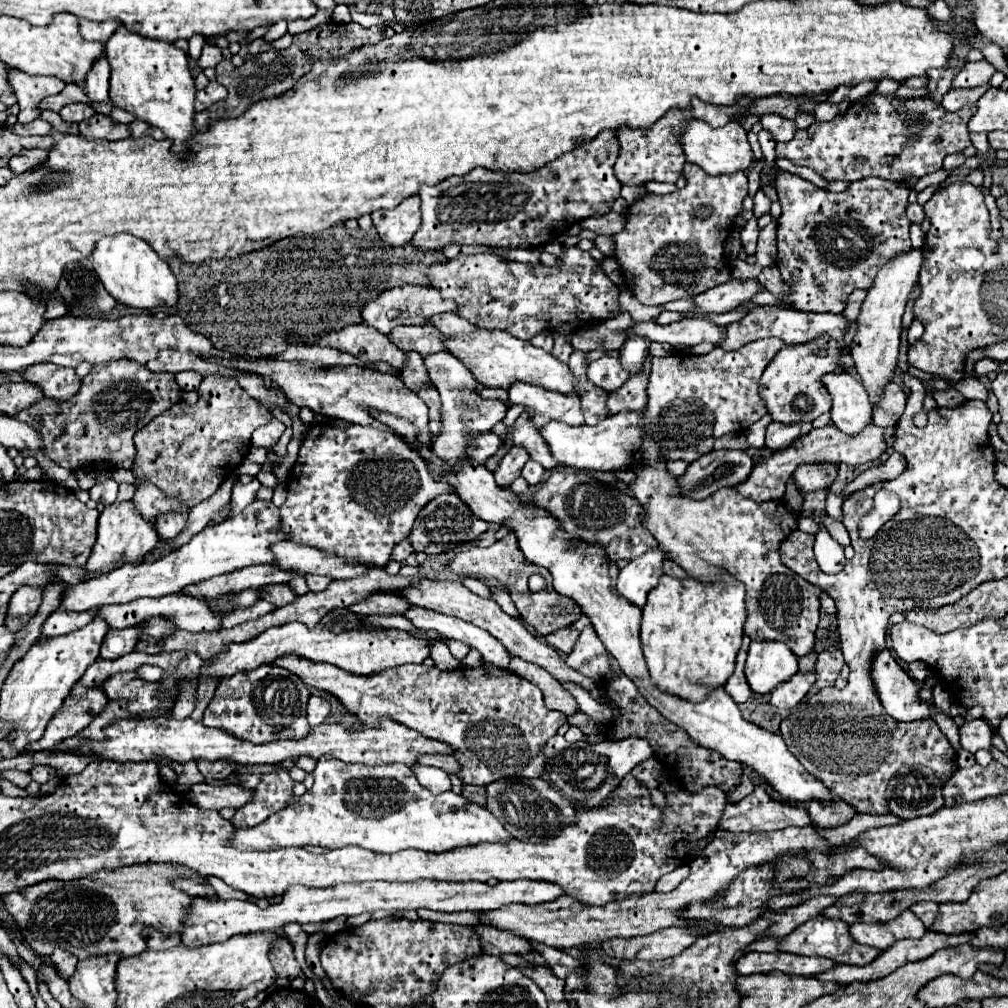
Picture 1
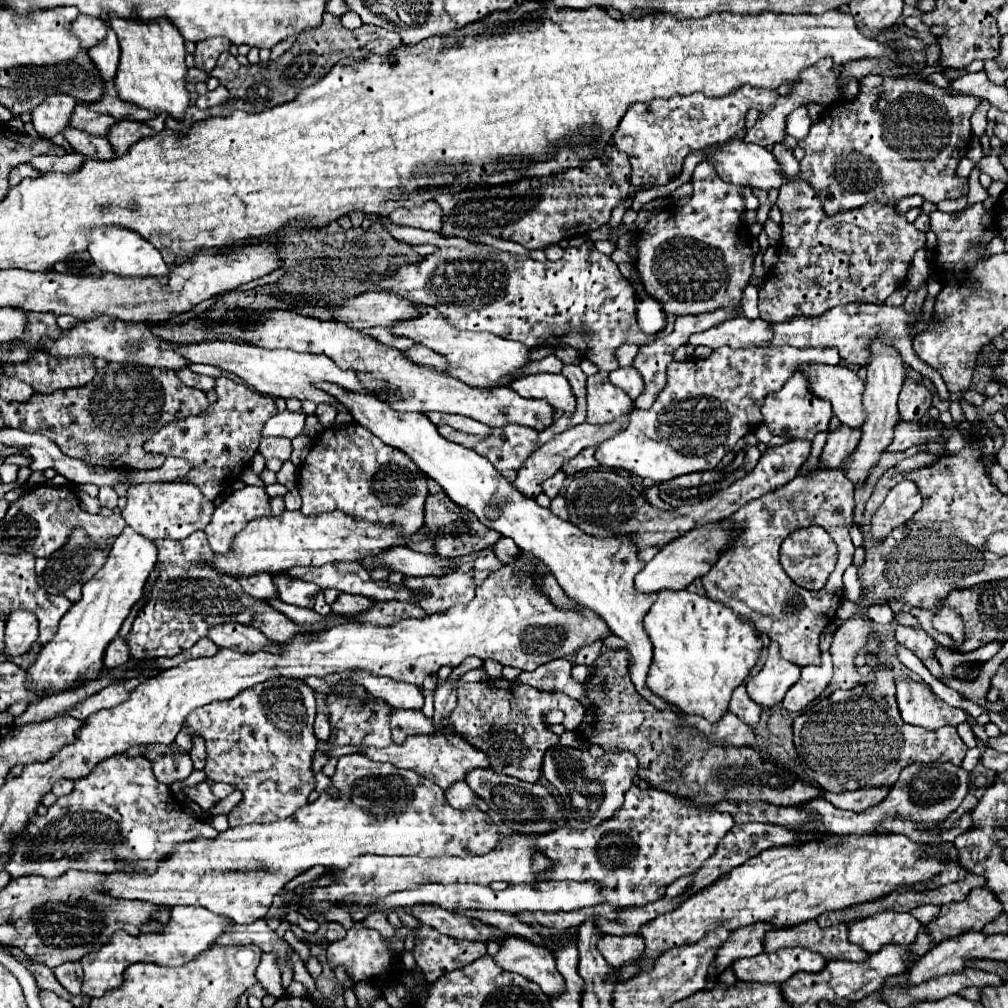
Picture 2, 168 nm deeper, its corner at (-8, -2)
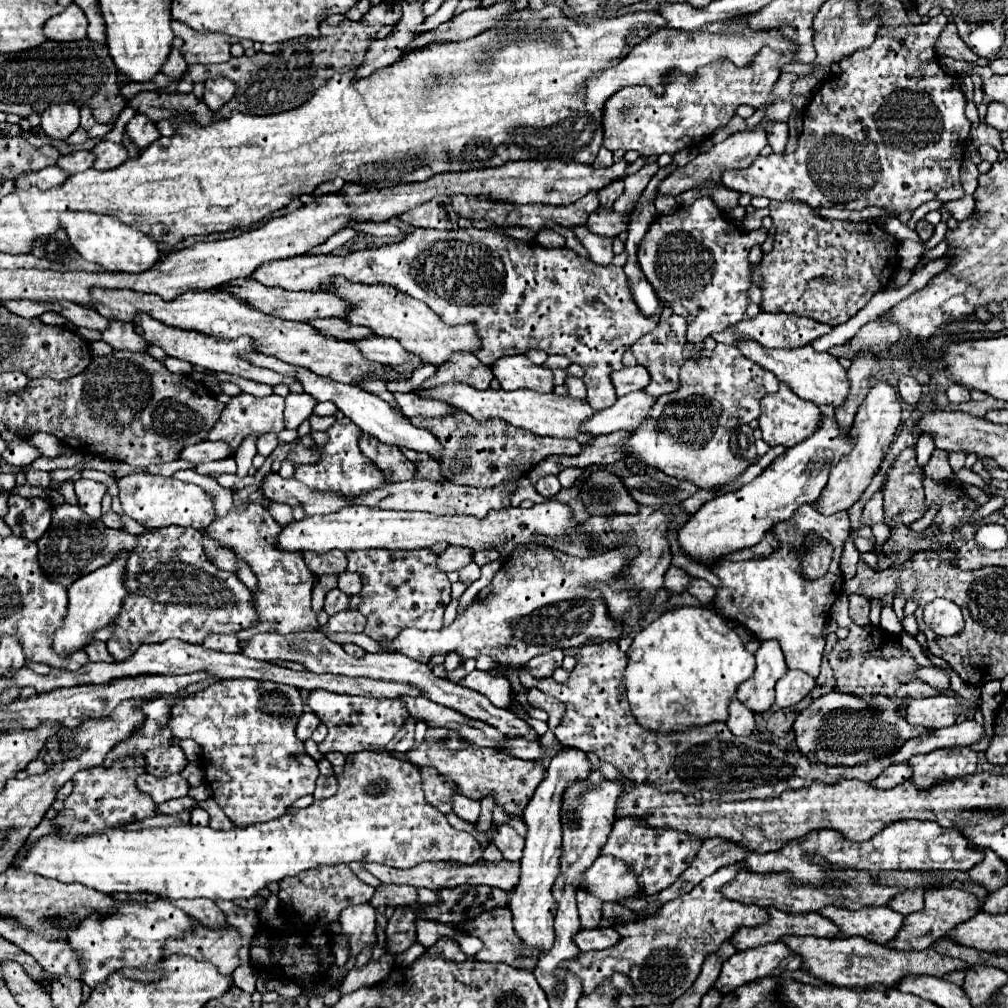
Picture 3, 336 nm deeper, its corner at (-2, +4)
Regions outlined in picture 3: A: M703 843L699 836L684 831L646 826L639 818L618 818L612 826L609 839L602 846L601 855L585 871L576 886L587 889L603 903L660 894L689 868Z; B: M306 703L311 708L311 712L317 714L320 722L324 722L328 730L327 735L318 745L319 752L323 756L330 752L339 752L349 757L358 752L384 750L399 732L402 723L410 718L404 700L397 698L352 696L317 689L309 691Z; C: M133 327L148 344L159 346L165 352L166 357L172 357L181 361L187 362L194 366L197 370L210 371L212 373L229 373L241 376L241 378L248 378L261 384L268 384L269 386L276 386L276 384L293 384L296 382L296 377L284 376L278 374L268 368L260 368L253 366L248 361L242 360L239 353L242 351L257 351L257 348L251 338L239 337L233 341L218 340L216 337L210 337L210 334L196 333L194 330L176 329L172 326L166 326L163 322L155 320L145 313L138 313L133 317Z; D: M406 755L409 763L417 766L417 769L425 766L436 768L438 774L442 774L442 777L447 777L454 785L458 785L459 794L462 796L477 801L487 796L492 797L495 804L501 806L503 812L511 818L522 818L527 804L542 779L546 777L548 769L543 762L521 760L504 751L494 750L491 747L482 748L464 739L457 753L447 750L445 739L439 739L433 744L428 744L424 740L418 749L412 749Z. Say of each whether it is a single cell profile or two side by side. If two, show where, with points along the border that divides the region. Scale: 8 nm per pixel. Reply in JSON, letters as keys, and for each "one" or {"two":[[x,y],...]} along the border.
{"A":{"two":[[601,855],[608,854],[619,857],[632,871],[644,894]]},"B":"one","C":"one","D":"one"}

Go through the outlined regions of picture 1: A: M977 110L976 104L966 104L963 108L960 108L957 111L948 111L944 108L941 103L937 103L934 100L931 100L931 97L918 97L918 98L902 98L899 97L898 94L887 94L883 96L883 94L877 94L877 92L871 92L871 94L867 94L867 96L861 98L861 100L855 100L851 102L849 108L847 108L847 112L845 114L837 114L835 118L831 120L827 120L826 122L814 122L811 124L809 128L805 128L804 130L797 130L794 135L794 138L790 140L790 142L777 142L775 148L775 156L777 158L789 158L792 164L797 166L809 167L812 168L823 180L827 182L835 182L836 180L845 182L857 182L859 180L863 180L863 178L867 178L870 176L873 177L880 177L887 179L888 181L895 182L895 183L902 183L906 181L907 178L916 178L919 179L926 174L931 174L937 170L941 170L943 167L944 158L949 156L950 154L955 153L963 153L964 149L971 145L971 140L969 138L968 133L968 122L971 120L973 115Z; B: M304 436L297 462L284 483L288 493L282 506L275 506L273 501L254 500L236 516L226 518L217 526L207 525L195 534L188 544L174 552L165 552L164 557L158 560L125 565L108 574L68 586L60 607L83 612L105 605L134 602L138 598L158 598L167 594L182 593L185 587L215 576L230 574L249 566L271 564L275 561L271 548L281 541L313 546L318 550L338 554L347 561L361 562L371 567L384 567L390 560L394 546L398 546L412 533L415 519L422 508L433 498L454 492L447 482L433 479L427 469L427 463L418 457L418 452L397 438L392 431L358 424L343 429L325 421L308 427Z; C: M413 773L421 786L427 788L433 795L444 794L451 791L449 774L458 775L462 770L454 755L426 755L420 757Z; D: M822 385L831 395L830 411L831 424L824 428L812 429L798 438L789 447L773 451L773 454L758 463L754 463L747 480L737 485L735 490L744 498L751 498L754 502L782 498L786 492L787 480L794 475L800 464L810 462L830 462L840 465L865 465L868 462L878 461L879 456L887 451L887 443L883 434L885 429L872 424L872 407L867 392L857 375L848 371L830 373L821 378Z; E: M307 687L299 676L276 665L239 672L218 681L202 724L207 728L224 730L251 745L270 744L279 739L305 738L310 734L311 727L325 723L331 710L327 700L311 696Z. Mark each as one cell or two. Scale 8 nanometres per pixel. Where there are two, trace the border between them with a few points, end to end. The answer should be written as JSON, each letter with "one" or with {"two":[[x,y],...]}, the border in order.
{"A":"one","B":{"two":[[279,507],[280,529],[290,540]]},"C":{"two":[[418,764],[439,767],[448,774]]},"D":{"two":[[871,423],[854,434],[847,434],[831,424]]},"E":{"two":[[310,695],[305,712],[306,719],[312,726]]}}

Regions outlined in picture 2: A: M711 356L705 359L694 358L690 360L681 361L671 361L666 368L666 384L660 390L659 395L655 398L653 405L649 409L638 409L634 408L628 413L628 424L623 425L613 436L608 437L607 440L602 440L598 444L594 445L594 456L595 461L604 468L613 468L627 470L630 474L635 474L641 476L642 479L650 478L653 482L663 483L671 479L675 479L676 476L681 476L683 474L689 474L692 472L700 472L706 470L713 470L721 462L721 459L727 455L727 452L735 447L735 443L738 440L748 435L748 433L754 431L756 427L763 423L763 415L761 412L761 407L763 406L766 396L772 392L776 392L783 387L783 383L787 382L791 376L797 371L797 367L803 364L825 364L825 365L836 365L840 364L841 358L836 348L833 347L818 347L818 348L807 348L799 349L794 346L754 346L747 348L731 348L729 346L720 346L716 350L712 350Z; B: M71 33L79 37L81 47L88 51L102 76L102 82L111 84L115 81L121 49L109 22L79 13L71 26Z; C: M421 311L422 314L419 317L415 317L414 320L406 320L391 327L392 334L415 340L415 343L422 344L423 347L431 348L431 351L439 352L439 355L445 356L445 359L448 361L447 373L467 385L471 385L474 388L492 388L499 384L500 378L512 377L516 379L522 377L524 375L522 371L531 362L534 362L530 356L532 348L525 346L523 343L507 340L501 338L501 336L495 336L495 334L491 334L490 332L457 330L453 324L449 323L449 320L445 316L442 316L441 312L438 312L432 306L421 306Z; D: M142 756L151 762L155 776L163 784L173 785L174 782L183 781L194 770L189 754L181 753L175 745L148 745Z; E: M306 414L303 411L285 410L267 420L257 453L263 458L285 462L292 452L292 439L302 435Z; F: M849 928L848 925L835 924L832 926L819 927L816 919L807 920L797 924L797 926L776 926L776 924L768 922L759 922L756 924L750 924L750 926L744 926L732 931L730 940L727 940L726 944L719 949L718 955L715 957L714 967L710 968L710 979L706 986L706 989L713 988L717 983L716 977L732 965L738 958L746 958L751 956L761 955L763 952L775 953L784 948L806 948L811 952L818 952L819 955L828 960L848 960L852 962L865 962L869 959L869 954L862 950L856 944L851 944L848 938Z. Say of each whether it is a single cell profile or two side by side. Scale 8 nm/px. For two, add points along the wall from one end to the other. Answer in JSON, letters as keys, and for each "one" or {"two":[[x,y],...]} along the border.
{"A":"one","B":{"two":[[109,28],[99,43],[86,49]]},"C":"one","D":"one","E":{"two":[[262,437],[282,436],[291,439]]},"F":{"two":[[785,927],[772,929],[764,936],[763,945],[765,951]]}}

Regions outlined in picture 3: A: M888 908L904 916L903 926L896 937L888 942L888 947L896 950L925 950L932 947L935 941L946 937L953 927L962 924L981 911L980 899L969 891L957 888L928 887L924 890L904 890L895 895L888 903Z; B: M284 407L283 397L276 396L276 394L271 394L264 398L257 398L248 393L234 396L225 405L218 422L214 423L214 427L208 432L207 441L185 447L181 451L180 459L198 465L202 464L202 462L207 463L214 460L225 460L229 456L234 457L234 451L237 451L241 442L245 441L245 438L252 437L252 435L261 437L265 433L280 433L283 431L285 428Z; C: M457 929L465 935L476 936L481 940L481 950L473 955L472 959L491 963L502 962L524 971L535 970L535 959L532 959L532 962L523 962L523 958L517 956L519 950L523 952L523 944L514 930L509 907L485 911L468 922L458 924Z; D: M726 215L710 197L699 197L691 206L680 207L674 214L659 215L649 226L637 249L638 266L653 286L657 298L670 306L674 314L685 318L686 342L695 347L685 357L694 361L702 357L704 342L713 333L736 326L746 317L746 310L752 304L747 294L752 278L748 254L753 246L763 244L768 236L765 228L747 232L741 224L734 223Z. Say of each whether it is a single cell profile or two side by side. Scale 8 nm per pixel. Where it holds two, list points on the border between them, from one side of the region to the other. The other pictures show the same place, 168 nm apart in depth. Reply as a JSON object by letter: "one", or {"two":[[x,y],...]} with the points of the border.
{"A":{"two":[[924,891],[922,907],[904,917]]},"B":{"two":[[207,439],[222,440],[233,451]]},"C":"one","D":"one"}

